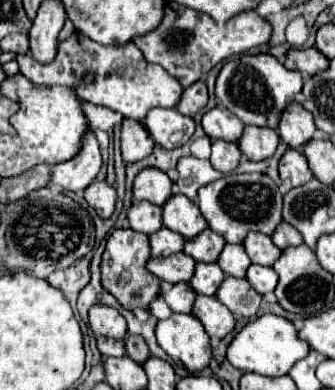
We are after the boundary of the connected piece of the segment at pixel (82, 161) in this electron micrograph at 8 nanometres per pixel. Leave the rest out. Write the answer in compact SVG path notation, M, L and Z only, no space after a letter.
M86 128L84 136L82 136L80 152L72 160L52 166L50 184L58 186L62 190L80 192L96 178L100 166L102 166L102 156L98 150L98 140L96 140L92 128Z

